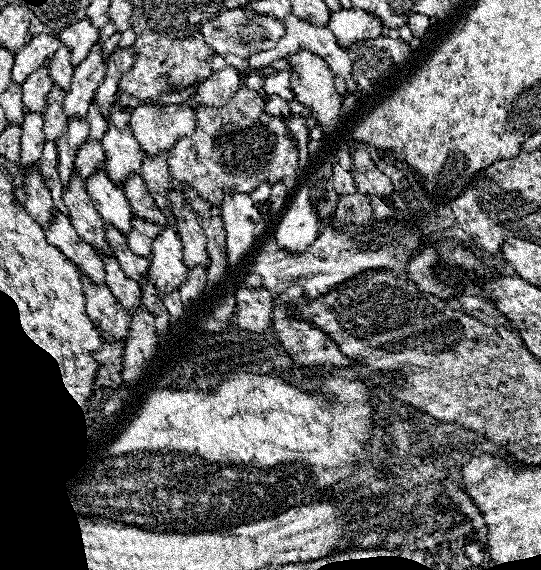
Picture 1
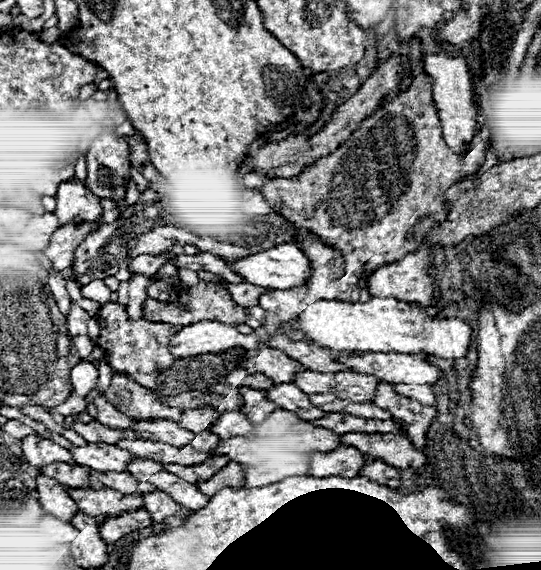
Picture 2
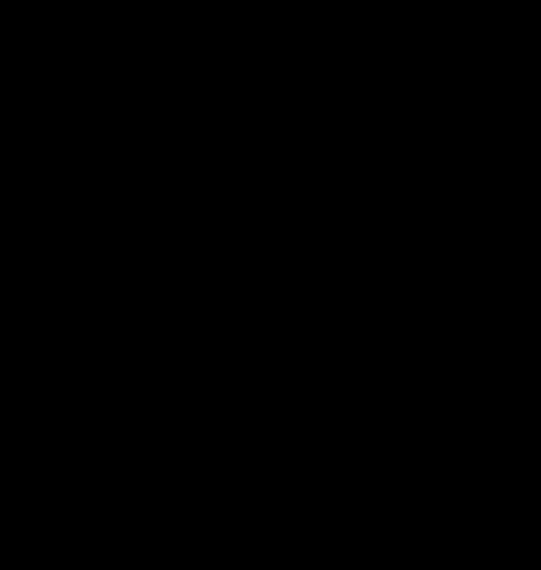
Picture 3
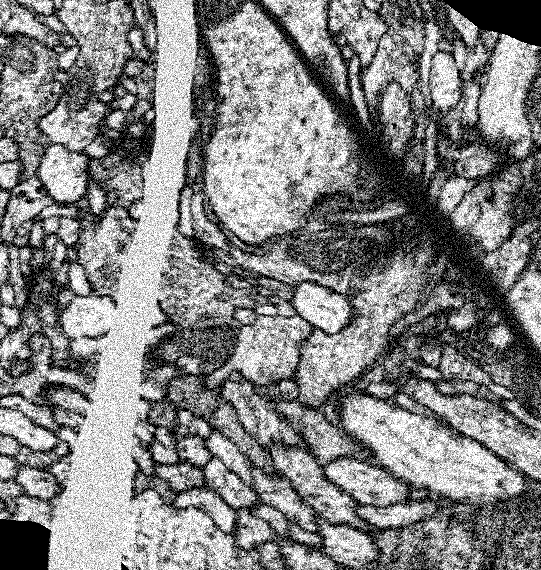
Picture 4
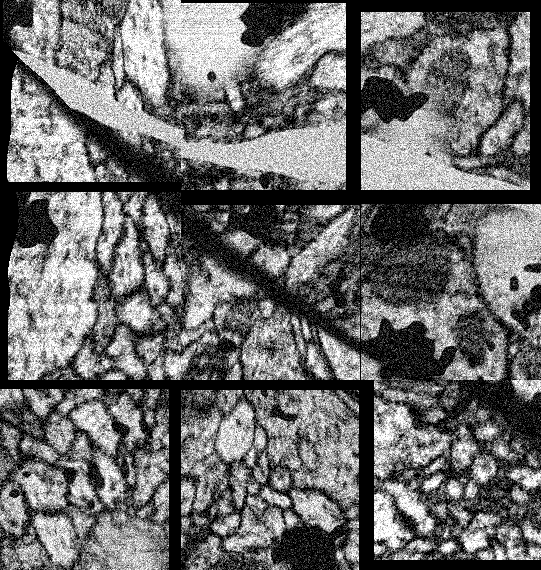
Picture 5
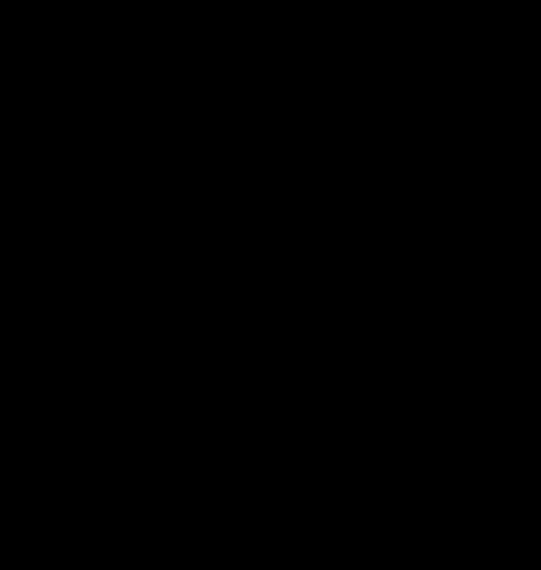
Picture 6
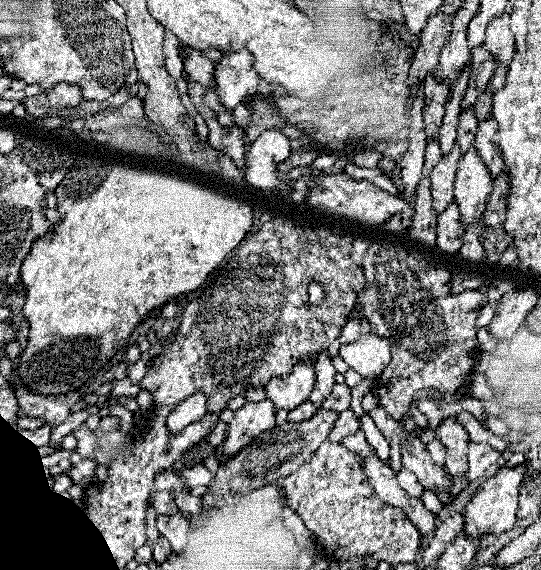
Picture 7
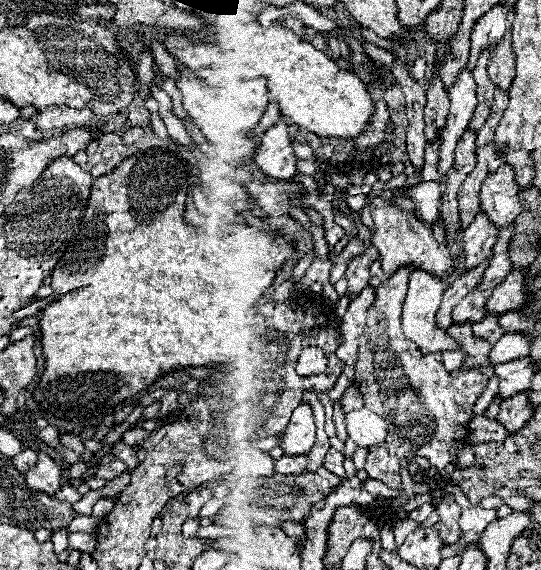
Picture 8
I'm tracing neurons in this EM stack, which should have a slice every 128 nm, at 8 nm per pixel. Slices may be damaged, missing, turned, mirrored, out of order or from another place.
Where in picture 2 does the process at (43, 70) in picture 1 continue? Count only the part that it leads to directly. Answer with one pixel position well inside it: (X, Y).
(95, 503)

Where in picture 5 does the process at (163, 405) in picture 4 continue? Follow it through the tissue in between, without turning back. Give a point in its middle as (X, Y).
(175, 336)

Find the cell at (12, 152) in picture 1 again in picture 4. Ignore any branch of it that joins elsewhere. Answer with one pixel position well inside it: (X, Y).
(7, 491)

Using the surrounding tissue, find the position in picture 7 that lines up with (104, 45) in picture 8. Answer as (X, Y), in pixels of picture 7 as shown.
(100, 7)

